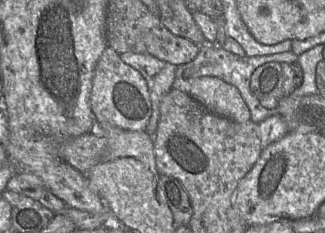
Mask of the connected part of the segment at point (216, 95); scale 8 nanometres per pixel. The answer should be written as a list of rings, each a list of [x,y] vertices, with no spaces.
[[[201,76],[194,80],[189,95],[206,109],[238,123],[250,120],[250,110],[238,89],[213,76]]]

